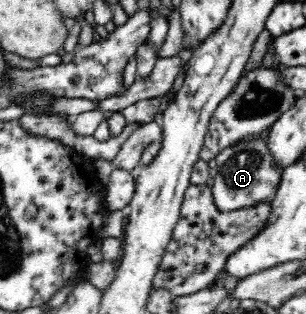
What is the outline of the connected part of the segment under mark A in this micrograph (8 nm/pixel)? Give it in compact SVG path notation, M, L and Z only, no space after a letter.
M268 127L258 133L258 136L246 142L238 142L216 155L218 172L213 178L211 191L214 202L221 212L240 210L240 208L256 205L258 202L271 202L274 198L284 168L276 165L276 159L268 149L270 130L271 128Z

